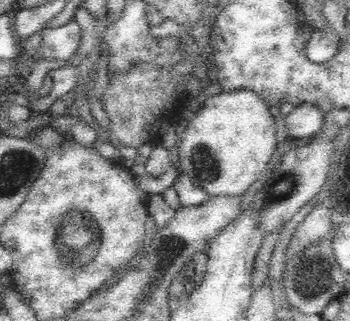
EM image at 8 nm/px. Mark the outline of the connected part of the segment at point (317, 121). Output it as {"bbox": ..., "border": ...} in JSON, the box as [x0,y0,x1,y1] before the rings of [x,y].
{"bbox":[282,104,326,140],"border":[[[298,104],[282,126],[288,132],[288,140],[314,140],[322,134],[326,114],[312,104]]]}

